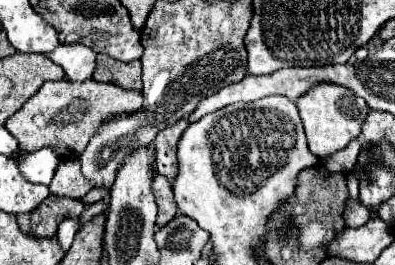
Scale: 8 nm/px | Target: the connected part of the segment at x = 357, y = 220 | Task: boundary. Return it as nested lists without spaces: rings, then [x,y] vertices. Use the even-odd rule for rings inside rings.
[[[347,200],[347,208],[343,212],[345,224],[350,228],[359,228],[366,224],[371,218],[371,212],[368,208],[363,208],[359,200]]]

